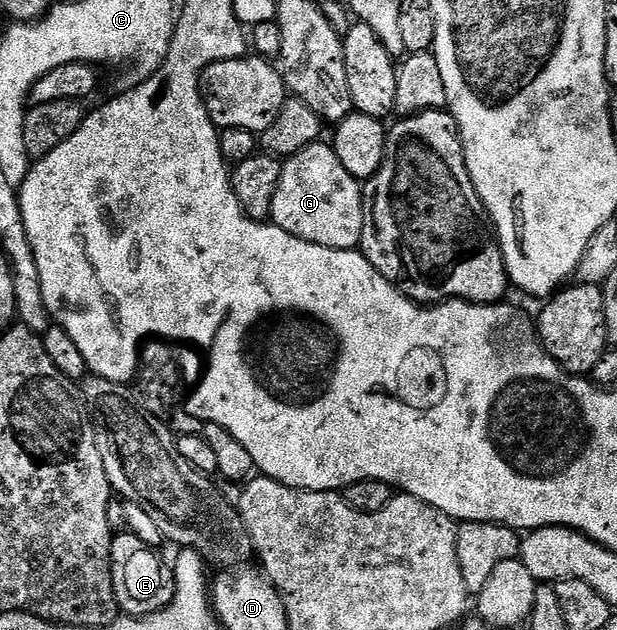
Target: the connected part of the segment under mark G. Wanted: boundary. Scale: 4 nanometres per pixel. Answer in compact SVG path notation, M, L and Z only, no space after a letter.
M319 140L305 146L299 154L293 154L282 164L280 184L276 188L276 196L272 200L270 218L273 225L284 232L321 246L330 246L334 250L353 250L362 241L364 228L364 204L362 203L363 183L359 179L350 177L350 174L340 164L333 145Z

